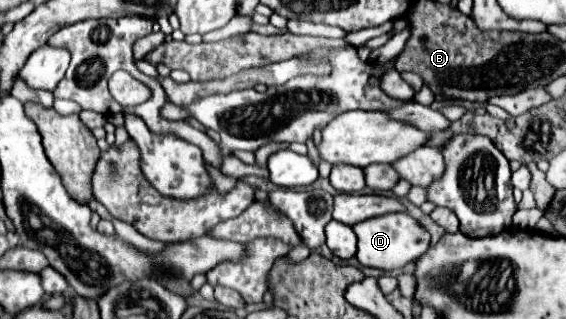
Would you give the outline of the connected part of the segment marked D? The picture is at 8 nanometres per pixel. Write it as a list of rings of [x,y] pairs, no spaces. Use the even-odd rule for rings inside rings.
[[[406,212],[386,214],[382,218],[370,218],[354,226],[354,232],[358,236],[358,252],[356,252],[358,262],[362,266],[378,268],[384,272],[404,268],[408,262],[414,262],[416,258],[420,258],[430,246],[430,234]]]

